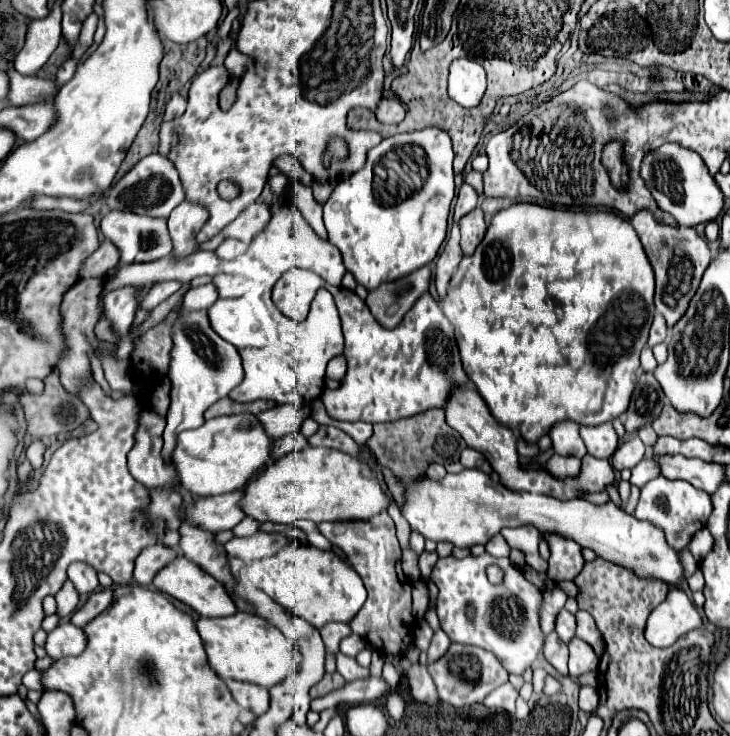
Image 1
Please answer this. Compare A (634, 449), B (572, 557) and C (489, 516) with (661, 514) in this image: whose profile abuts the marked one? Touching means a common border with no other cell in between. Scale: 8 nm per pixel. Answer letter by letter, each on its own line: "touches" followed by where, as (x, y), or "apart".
A: apart
B: apart
C: touches (656, 526)

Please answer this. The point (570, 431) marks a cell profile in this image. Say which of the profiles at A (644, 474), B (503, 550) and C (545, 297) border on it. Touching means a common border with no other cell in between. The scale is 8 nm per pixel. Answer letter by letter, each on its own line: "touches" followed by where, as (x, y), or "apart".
A: apart
B: apart
C: touches (564, 421)

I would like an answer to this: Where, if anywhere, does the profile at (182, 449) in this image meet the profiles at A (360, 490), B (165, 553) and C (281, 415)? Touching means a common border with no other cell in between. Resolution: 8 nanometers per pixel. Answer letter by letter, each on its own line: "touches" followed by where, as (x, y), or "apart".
A: touches (258, 473)
B: apart
C: touches (265, 427)

